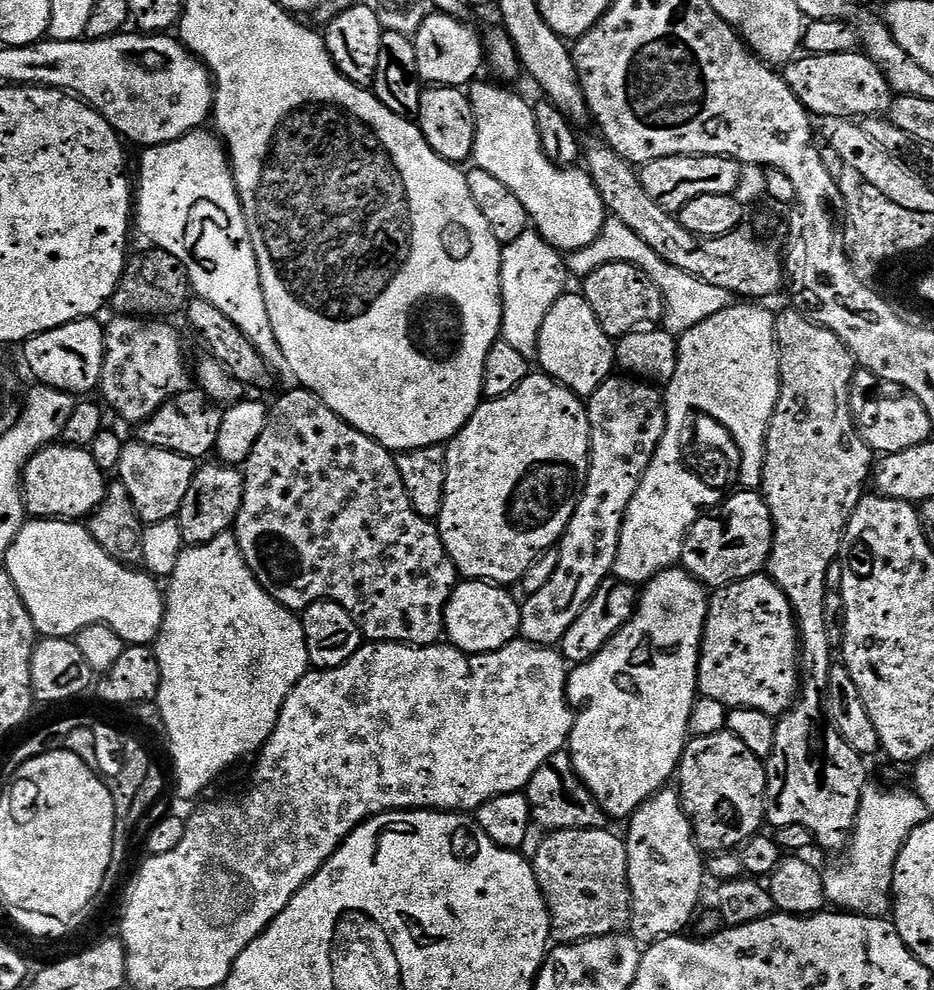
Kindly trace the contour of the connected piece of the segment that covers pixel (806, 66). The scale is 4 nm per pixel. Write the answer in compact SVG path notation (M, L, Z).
M860 50L817 56L800 54L783 65L782 75L794 98L816 118L829 116L832 122L872 118L887 113L894 103L894 93L884 71Z

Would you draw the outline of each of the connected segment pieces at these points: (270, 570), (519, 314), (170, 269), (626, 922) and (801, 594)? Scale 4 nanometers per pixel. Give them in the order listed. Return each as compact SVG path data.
M303 386L293 387L293 392L280 396L268 410L268 421L262 430L258 442L254 442L254 450L250 450L250 458L242 466L244 473L244 497L242 510L238 510L238 518L234 525L236 541L242 550L242 558L246 558L246 566L254 574L254 578L282 606L290 611L300 614L319 600L338 602L350 618L360 628L365 641L378 644L411 644L418 648L426 648L437 643L436 640L445 635L444 611L448 605L450 594L458 583L458 573L446 546L440 537L439 527L433 521L422 518L414 510L410 498L406 494L406 486L402 482L402 474L398 474L396 456L388 449L372 439L371 436L362 434L354 426L350 426L320 396L315 396Z
M529 234L503 245L500 257L500 334L510 346L514 346L514 350L518 350L518 354L522 354L522 358L532 362L538 354L538 334L542 322L546 322L548 305L565 295L564 283L570 280L566 260L560 249L547 244L538 234Z
M155 246L145 247L145 252L129 255L128 263L124 266L124 273L114 290L110 301L110 308L116 316L143 316L145 318L172 318L175 312L183 313L188 307L192 283L188 280L188 271L174 254Z
M579 828L578 830L562 830L561 832L549 832L545 835L540 845L537 856L530 861L536 881L540 887L540 893L548 907L548 913L552 916L551 939L557 945L579 944L582 940L593 940L599 936L615 936L623 933L632 923L632 891L628 885L628 846L623 839L620 840L608 828Z
M788 310L776 316L776 347L780 349L780 393L768 427L762 481L762 495L768 503L774 529L766 572L786 594L792 613L796 615L796 628L800 632L798 664L802 669L802 679L796 703L776 720L774 750L766 761L766 820L773 829L806 826L817 845L821 844L828 852L840 854L849 847L862 794L870 783L870 777L864 769L865 757L859 756L842 739L828 740L829 733L826 731L822 694L828 685L828 675L834 663L834 649L826 638L824 625L824 599L828 593L826 570L837 563L846 526L861 496L865 495L864 483L867 480L869 483L874 472L874 453L871 446L860 437L856 418L852 415L848 387L852 384L854 359L846 344L830 329L816 324L803 313Z

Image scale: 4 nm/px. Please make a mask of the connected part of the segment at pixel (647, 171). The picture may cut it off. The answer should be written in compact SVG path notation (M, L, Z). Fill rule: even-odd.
M671 156L643 165L639 174L646 194L650 194L662 210L679 214L686 202L694 202L694 198L702 198L702 194L733 195L740 186L741 167L739 160L731 160L729 156Z

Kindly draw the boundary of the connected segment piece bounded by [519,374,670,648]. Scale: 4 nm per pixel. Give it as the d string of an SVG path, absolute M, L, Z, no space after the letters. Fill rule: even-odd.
M628 374L609 376L606 382L602 382L602 386L598 386L598 390L594 390L592 396L587 397L586 407L590 422L590 458L584 489L580 491L574 514L566 530L560 535L560 543L555 549L558 554L558 566L554 570L554 575L551 576L550 582L546 582L546 586L542 586L542 590L538 590L538 594L527 597L520 604L519 635L529 644L537 644L540 648L559 645L566 630L574 626L574 618L578 618L578 614L582 614L590 598L594 598L594 590L598 590L598 586L602 586L602 582L613 575L624 515L670 422L666 418L661 389Z

